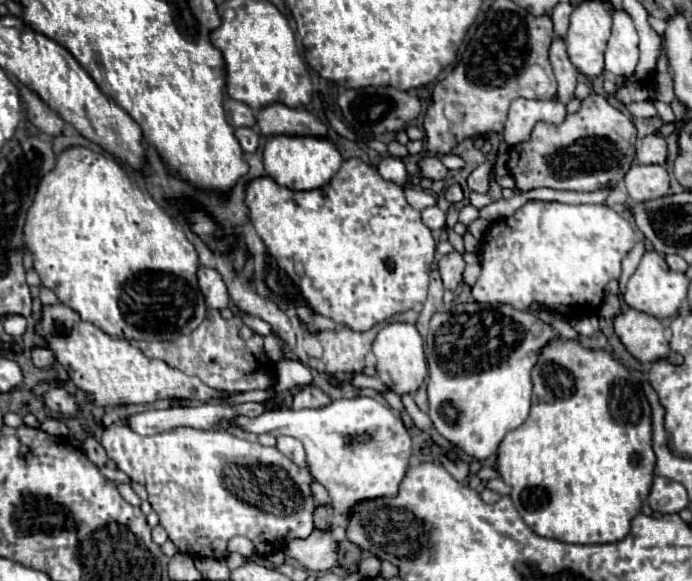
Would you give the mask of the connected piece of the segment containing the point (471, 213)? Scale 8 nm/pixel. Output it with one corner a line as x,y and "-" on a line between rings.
465,205
465,207
459,211
459,221
461,221
463,225
473,223
477,217
479,217
479,209
475,209
473,205

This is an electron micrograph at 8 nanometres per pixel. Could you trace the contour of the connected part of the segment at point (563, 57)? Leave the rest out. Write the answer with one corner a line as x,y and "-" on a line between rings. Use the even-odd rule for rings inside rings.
553,39
549,59
553,65
553,73
557,77
557,101
569,103
575,97
575,85
577,85
577,69
569,61
565,41
563,39

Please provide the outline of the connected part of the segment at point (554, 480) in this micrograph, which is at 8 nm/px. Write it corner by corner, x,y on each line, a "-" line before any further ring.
555,337
541,349
537,363
533,367
531,379
533,379
531,413
521,427
517,427
515,431
509,431
505,435
505,439
501,441
499,451
497,451
497,471
499,471
501,479
507,485
511,485
511,499
513,499
515,509
519,511
523,521
541,537
553,537
553,539
565,541
565,543
615,543
615,541
621,541
629,533
631,519
639,513
641,503
647,499
647,493
653,483
653,467
655,467
655,453
653,453
653,445
651,445
649,401
643,393
639,375
633,373
627,365
623,365
623,361
607,349
589,349
589,347
581,345
581,341
577,341
577,339

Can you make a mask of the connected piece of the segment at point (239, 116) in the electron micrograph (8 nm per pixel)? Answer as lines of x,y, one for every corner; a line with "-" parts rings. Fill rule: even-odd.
225,97
225,113
227,113
229,125
233,127
255,127
257,125
255,111
249,109
249,105
233,101
229,97

